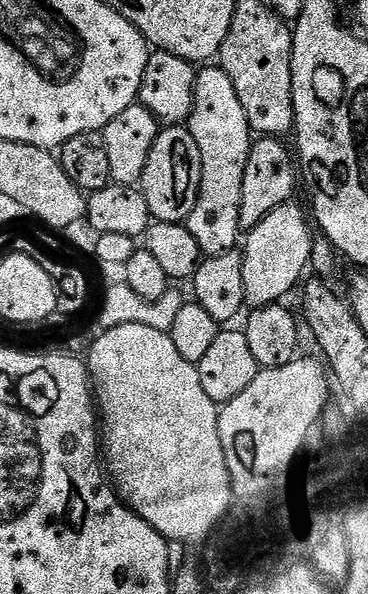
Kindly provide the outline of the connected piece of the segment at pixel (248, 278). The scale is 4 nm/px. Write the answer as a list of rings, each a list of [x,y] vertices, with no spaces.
[[[289,203],[270,211],[270,215],[266,215],[266,219],[258,223],[258,227],[247,230],[242,241],[242,287],[245,306],[264,309],[267,305],[283,302],[283,297],[296,284],[296,288],[301,284],[305,276],[304,268],[306,271],[310,265],[314,240],[309,214],[305,210],[304,213],[296,203]]]

